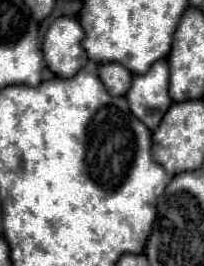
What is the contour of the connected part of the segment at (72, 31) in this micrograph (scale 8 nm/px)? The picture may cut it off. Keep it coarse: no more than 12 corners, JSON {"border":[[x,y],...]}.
{"border":[[58,17],[44,35],[48,69],[74,77],[86,63],[84,29]]}

